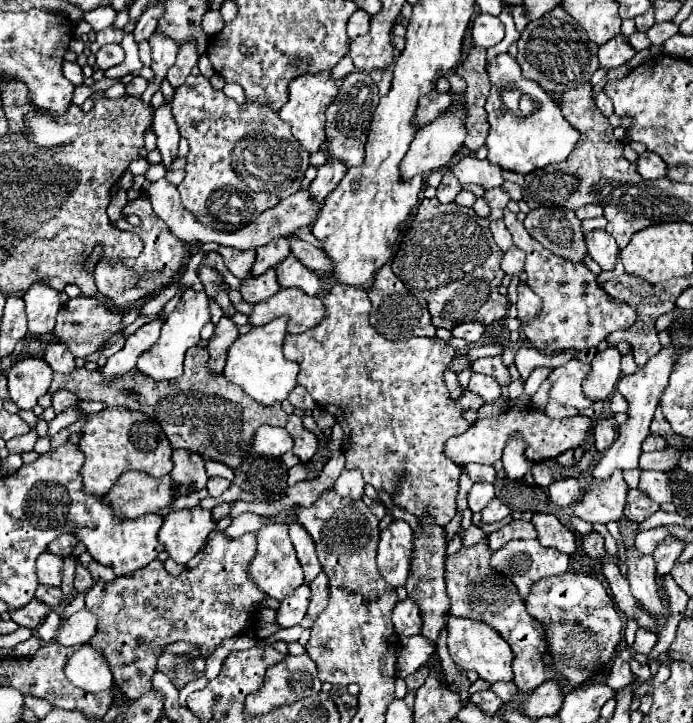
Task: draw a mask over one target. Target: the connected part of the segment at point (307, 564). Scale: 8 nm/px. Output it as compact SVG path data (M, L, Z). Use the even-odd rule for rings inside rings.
M293 522L289 526L289 536L291 536L291 542L293 542L295 550L297 550L297 558L299 558L301 566L303 566L303 570L305 570L305 580L311 582L317 576L319 568L321 568L321 564L317 560L315 542L309 536L309 532L303 532L303 528L297 522Z

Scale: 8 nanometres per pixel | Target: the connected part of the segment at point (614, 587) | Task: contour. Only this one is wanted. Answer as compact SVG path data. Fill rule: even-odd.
M613 560L603 562L603 574L605 574L607 582L609 582L609 588L611 588L611 594L613 594L613 600L617 604L617 608L627 618L635 618L641 628L655 630L657 628L657 620L651 620L651 616L647 616L647 612L643 612L643 608L637 606L637 600L631 596L629 582L621 576L619 566Z

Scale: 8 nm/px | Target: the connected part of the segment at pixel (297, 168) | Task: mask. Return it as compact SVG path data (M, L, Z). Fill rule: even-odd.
M191 74L187 76L185 84L175 90L173 112L179 124L179 134L189 142L185 178L177 188L181 192L183 206L203 226L225 232L239 230L251 224L255 216L267 208L273 208L279 204L279 200L291 196L291 192L301 188L305 170L309 166L309 152L293 138L287 122L283 122L269 104L259 104L255 100L237 104L233 98L227 98L223 90L215 90L205 76Z

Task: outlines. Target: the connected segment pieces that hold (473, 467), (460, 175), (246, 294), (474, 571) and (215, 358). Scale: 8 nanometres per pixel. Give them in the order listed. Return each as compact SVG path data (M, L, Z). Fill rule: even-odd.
M467 464L467 472L473 482L495 482L497 470L485 464Z
M469 154L461 162L457 162L453 168L453 174L461 184L479 184L485 190L503 184L501 168L491 164L489 160L479 160L473 154Z
M269 268L263 276L249 276L241 284L241 294L245 302L263 302L275 296L279 290L281 290L281 284L277 282L275 268Z
M487 540L479 542L477 546L471 546L471 548L461 548L457 554L447 558L445 580L447 580L447 594L451 598L451 614L481 620L481 622L493 626L495 630L499 630L515 654L515 660L513 660L515 686L523 692L531 692L543 682L541 656L547 652L543 626L527 614L525 602L519 600L519 594L515 592L511 582L503 580L503 576L499 576L495 570L491 570L487 560L489 560Z
M223 316L223 318L219 320L217 328L215 328L213 338L209 340L209 346L207 346L209 356L211 356L209 368L211 368L213 372L221 372L221 370L223 370L227 350L231 348L231 344L233 344L237 338L239 338L239 328L237 328L237 324L235 324L231 318Z

